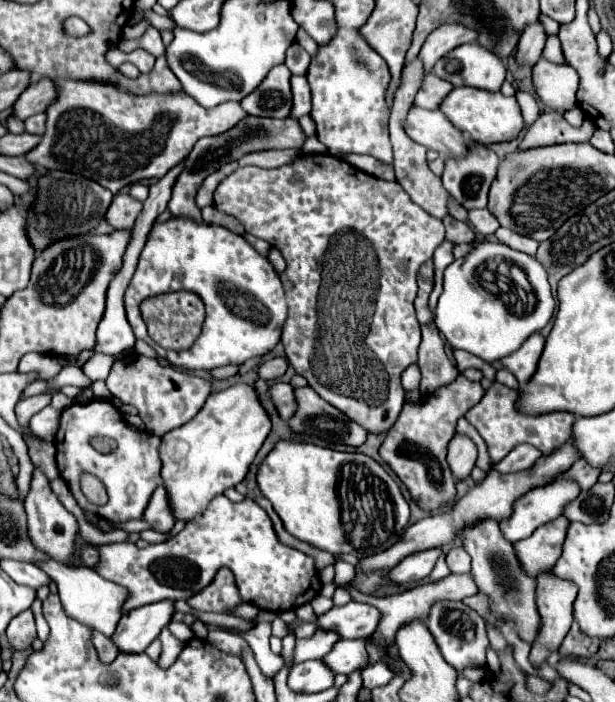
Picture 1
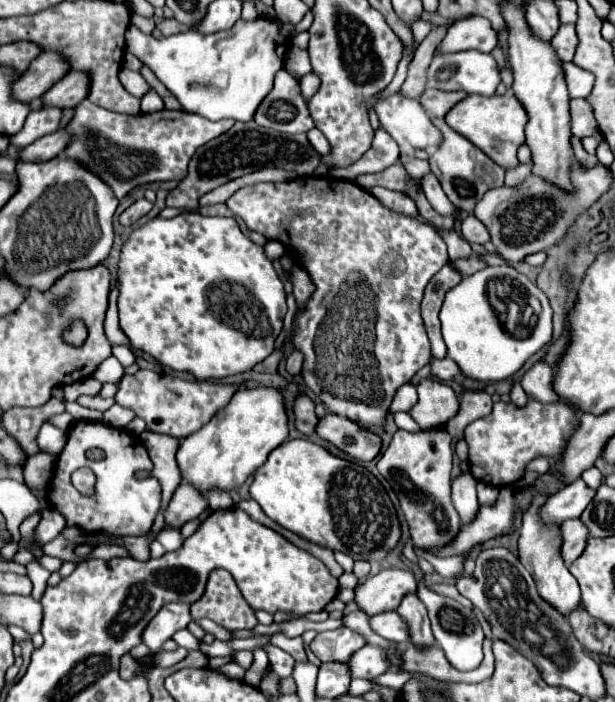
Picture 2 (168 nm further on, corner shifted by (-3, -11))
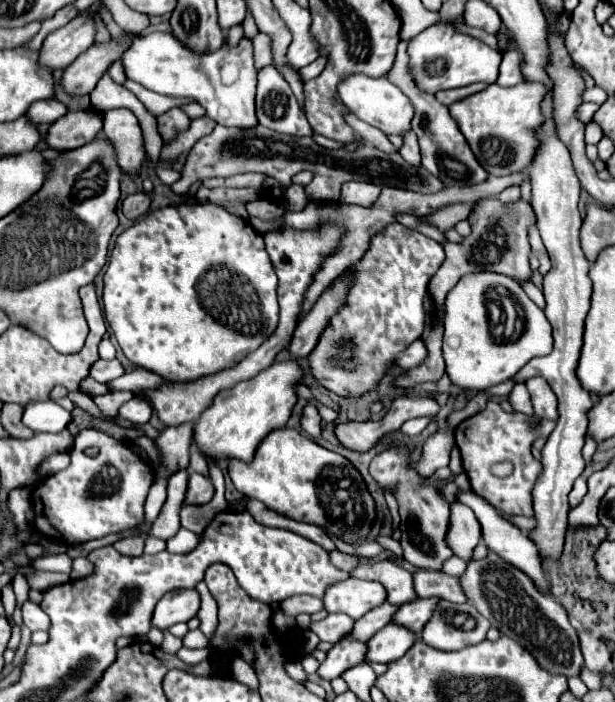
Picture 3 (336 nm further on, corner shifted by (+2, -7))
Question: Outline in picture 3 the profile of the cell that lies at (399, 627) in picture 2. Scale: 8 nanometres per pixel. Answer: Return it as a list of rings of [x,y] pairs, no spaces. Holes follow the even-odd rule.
[[[437,597],[431,599],[419,599],[417,603],[407,603],[405,607],[399,607],[397,613],[393,615],[393,623],[407,627],[413,633],[421,633],[425,623],[429,621],[429,615],[433,613],[433,607],[437,605]]]

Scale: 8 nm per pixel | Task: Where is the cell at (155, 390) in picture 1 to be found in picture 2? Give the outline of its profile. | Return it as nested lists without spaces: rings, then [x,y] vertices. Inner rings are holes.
[[[138,371],[120,381],[120,391],[116,393],[116,403],[132,409],[142,417],[150,431],[172,435],[184,439],[190,433],[204,427],[216,411],[228,405],[232,395],[242,387],[242,383],[208,383],[208,381],[186,381],[166,373]]]

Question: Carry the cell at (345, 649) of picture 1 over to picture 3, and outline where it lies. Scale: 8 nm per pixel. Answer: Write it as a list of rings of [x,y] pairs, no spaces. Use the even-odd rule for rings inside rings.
[[[393,623],[385,625],[377,635],[367,641],[365,663],[391,663],[401,659],[415,643],[415,633]]]

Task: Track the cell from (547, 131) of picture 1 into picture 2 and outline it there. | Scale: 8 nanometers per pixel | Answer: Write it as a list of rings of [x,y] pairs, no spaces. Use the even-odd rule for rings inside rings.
[[[518,165],[516,169],[506,171],[506,181],[504,181],[504,185],[506,185],[506,187],[518,187],[518,185],[522,185],[522,181],[530,175],[530,167],[532,167],[532,165]]]

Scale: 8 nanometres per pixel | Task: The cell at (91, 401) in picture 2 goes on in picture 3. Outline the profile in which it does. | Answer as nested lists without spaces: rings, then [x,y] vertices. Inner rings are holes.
[[[119,391],[119,393],[105,393],[105,395],[99,395],[99,397],[93,397],[93,401],[97,403],[97,407],[109,415],[109,417],[115,417],[117,415],[117,409],[129,401],[133,397],[131,391]]]

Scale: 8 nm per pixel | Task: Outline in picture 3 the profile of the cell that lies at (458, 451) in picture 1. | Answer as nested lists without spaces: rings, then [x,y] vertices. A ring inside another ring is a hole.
[[[451,501],[451,523],[447,531],[447,543],[451,551],[469,561],[479,539],[481,539],[481,527],[473,511],[461,501]]]

